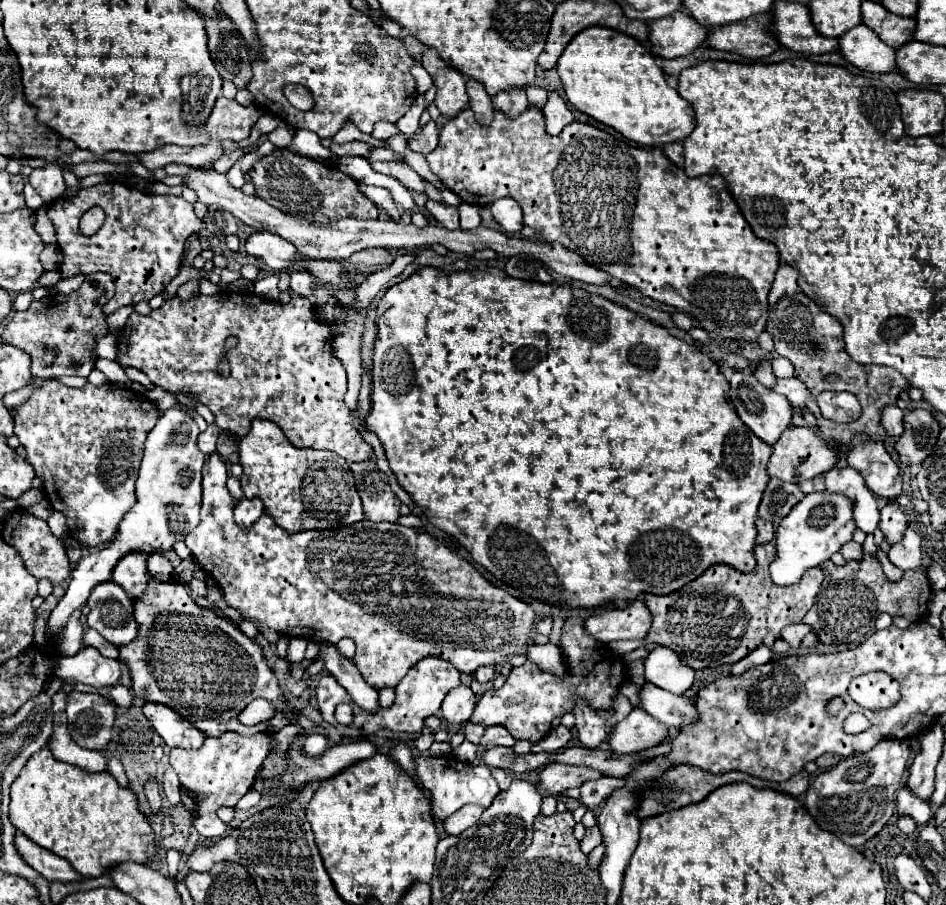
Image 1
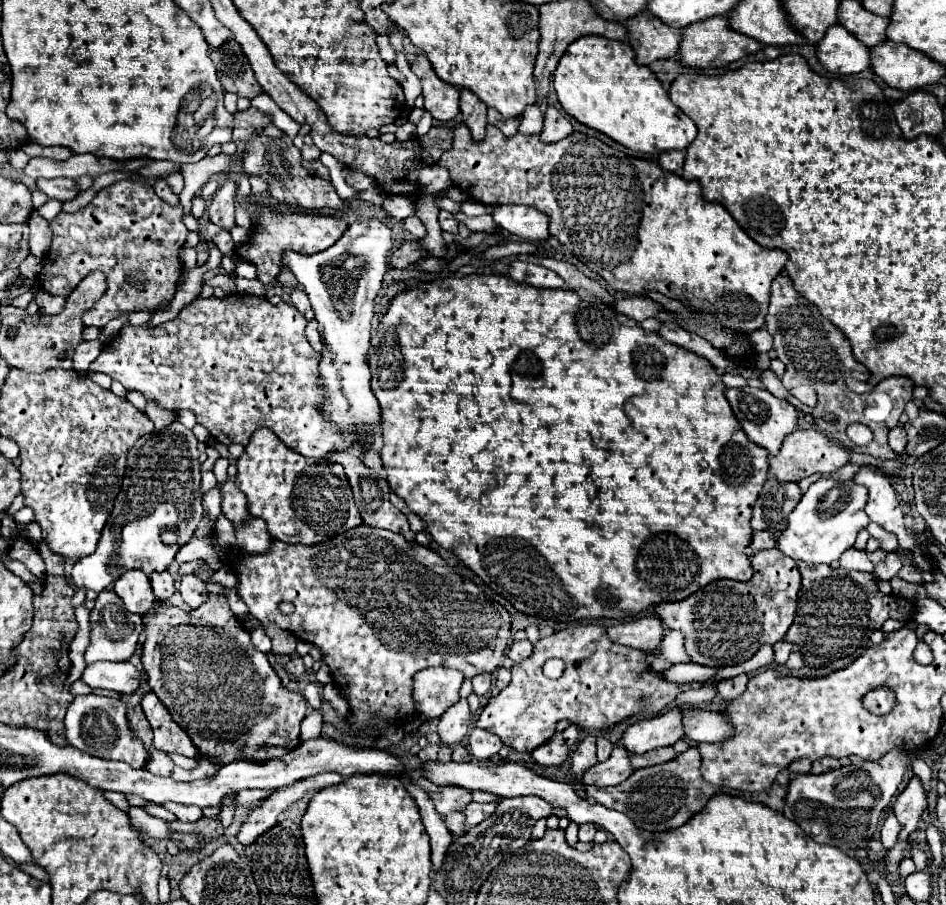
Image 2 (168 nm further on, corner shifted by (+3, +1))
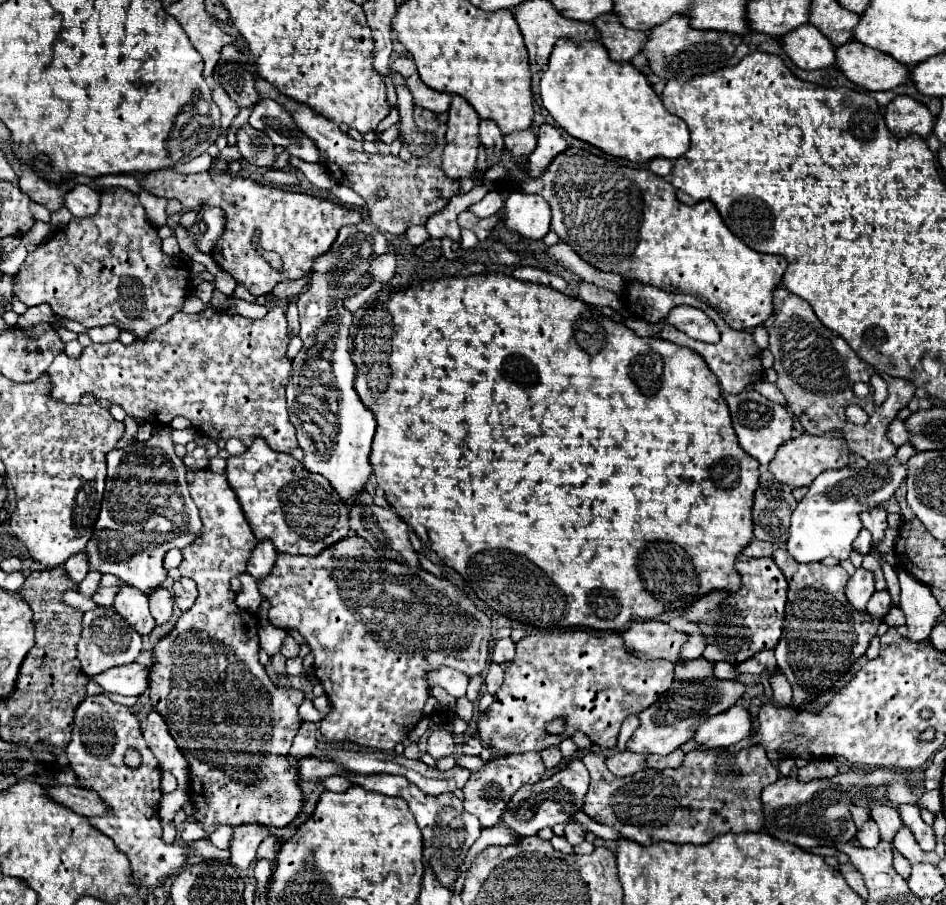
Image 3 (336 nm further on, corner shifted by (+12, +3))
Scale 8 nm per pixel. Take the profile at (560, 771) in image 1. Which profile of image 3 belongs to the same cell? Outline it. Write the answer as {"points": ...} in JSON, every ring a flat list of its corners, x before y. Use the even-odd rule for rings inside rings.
{"points":[[632,751,616,753,614,757,606,759,606,765,616,777,626,777,626,775,632,775,636,771,644,771,648,767,646,765,646,755,636,755]]}

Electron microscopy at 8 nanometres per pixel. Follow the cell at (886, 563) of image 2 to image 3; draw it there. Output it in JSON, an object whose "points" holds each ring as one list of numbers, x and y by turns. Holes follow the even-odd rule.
{"points":[[856,569,856,573,850,577,846,585,846,597,852,603,856,611,864,611,868,599,874,593,874,575,866,569]]}

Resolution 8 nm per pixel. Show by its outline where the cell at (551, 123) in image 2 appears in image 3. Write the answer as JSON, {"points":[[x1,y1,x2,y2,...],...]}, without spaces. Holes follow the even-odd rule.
{"points":[[544,123,538,131,538,145,536,145,534,153,528,157,528,161,530,161,528,175,532,175,532,177,542,175,548,169,548,163,552,163,552,159,556,155,560,155,560,151,566,151,566,149,568,149,568,145,566,145,564,137,560,135,560,129]]}

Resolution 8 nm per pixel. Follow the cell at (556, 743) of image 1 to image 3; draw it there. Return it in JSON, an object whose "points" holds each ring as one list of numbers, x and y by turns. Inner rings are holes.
{"points":[[548,747,548,749,540,751,540,755,542,755,542,761,544,761,544,765,546,765,548,769,558,767,560,761,562,761,562,753,560,753,558,747]]}

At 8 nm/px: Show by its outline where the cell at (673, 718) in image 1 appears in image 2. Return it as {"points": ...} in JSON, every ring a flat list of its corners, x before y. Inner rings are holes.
{"points":[[681,707,681,717,683,717,685,739,691,743,697,743,697,741,717,743,733,733,733,729,725,721,725,717,715,711]]}

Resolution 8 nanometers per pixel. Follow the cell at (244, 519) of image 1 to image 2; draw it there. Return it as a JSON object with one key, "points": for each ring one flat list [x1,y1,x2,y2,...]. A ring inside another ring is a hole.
{"points":[[249,515,249,519,241,527,237,525,233,529,235,529,237,545,243,551,247,551,247,553,265,553,267,551,271,535,265,529,265,521,261,521,259,517]]}

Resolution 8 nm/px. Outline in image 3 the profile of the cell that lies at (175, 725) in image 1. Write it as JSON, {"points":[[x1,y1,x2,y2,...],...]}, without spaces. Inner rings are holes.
{"points":[[152,711,146,715,146,729,144,729,146,745,152,749,152,753,160,761,160,769,168,771,176,777,178,787,188,789,188,763,178,749,176,741,172,739,164,719,158,711]]}

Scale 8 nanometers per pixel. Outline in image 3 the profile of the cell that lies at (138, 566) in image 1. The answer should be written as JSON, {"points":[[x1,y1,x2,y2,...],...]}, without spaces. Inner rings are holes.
{"points":[[120,585,120,593,114,599,114,607,140,635,148,635,156,627,156,621,148,611,148,595,140,593,134,587]]}

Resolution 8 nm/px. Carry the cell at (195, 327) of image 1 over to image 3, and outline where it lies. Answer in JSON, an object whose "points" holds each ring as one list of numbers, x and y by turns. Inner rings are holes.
{"points":[[282,307,268,309,264,319,246,319,240,315,214,313,210,319,202,315,176,313,168,323,160,325,146,339,138,339,124,347,120,341,106,345,88,345,78,359,70,359,60,353,48,367,50,395,68,405,80,403,80,399,90,393,98,399,106,399,120,405,126,415,144,419,152,425,170,425,178,415,190,419,196,431,202,429,210,439,230,439,238,437,246,447,252,445,256,437,264,439,274,451,290,451,298,447,296,429,288,419,284,389,292,371,292,361,286,359,286,347,290,339,286,333,286,317]]}

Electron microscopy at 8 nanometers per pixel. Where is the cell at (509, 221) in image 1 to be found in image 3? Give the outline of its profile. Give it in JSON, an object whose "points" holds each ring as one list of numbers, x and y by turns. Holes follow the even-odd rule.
{"points":[[514,191,504,203,504,225,522,237,542,239,550,231,552,211,544,197]]}

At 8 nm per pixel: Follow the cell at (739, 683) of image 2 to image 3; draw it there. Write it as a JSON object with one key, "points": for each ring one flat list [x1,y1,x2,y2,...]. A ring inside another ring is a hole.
{"points":[[674,679,672,687,660,695,656,703,652,703,648,709,638,713,640,725,634,731,634,735,628,741,628,749,634,753,656,753,656,755,668,755,676,751,686,741,694,739,696,727,704,723,704,719,728,711,746,691,746,685,738,679,732,681,720,681,720,679,688,679,680,681]]}

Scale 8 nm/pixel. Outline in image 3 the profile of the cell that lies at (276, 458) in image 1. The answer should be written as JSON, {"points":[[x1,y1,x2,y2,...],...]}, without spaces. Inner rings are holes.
{"points":[[256,439,240,457,228,457,226,477,234,493,238,495,238,501,244,509,244,515,248,519,248,525,252,527,252,533,258,541,272,541,278,553,288,555,308,555,316,557,324,547,332,547,344,537,348,537,348,507,340,501,336,491,330,487,330,483,316,475,302,469,302,463,290,457,288,453,276,453,272,451,264,439]]}

